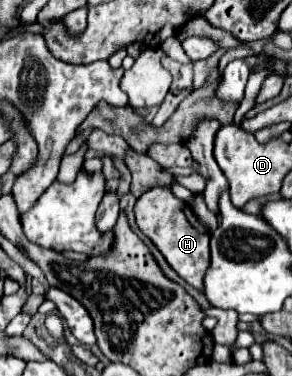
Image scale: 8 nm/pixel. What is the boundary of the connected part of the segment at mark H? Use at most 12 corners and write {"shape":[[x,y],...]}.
{"shape":[[169,187],[137,199],[139,229],[203,291],[209,231]]}

